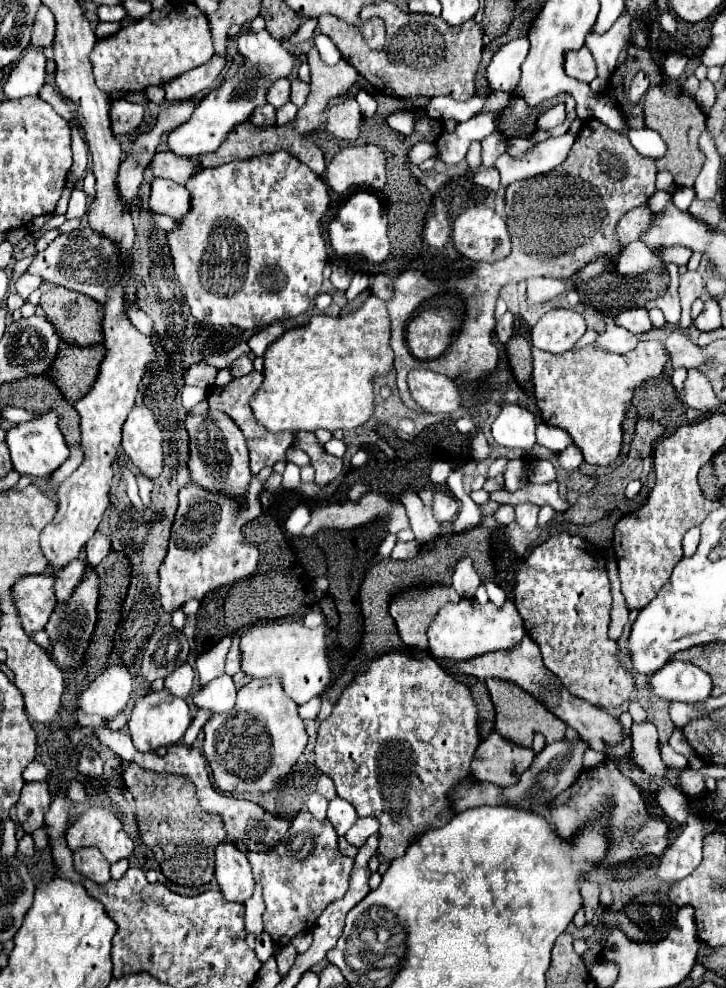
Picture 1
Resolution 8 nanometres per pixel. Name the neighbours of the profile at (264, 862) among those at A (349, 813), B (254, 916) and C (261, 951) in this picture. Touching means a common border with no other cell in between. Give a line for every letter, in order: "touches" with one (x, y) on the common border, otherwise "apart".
A: touches (333, 827)
B: touches (264, 904)
C: touches (271, 937)

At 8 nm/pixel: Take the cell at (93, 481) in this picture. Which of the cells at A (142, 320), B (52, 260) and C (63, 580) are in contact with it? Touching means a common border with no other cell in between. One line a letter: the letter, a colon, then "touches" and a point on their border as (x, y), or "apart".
A: touches (136, 327)
B: touches (122, 296)
C: touches (69, 564)

